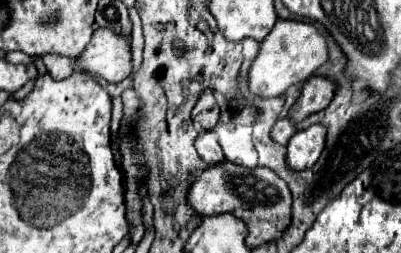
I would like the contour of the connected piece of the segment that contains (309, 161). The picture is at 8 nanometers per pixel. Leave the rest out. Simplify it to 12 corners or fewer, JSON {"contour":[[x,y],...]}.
{"contour":[[326,128],[296,132],[286,146],[286,166],[308,170],[324,150]]}

